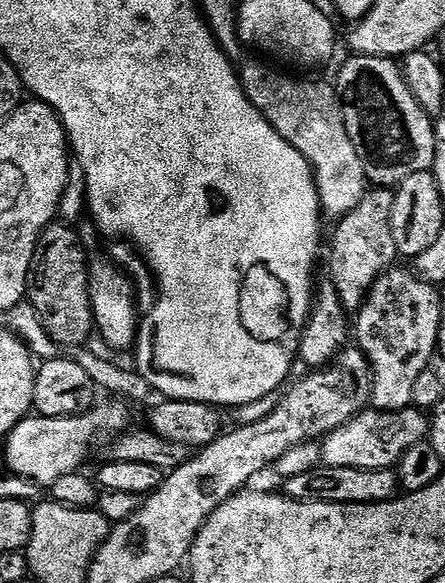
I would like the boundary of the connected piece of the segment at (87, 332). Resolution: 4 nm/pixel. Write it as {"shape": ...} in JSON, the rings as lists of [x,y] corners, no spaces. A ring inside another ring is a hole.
{"shape":[[[63,221],[49,223],[36,242],[26,299],[37,310],[46,333],[61,349],[83,347],[94,335],[89,268],[90,255],[84,250],[77,228]]]}

